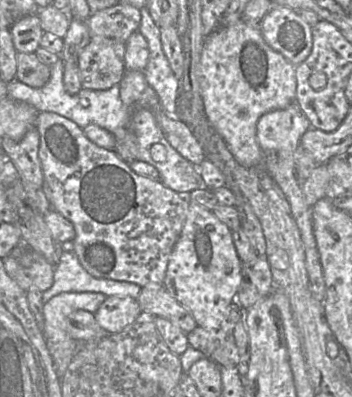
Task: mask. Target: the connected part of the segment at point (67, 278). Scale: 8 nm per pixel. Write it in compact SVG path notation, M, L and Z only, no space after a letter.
M63 252L55 265L54 282L50 289L42 293L44 302L65 292L96 292L106 297L130 297L137 300L141 288L130 282L96 278L81 265L75 252Z

